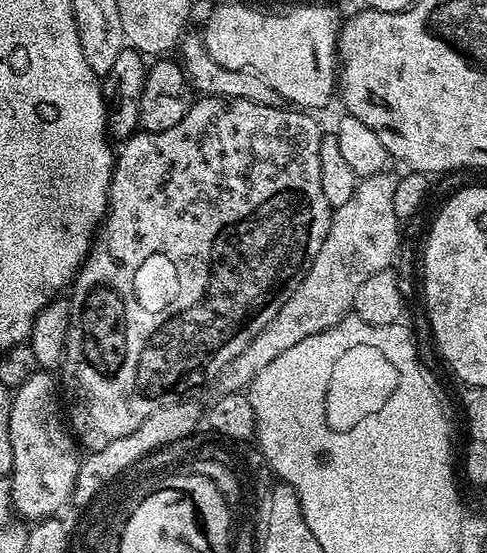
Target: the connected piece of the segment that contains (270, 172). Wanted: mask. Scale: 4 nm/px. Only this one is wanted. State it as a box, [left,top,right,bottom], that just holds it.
[58,95,334,452]

